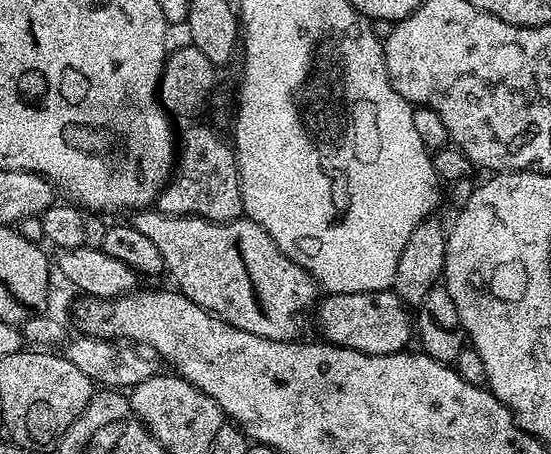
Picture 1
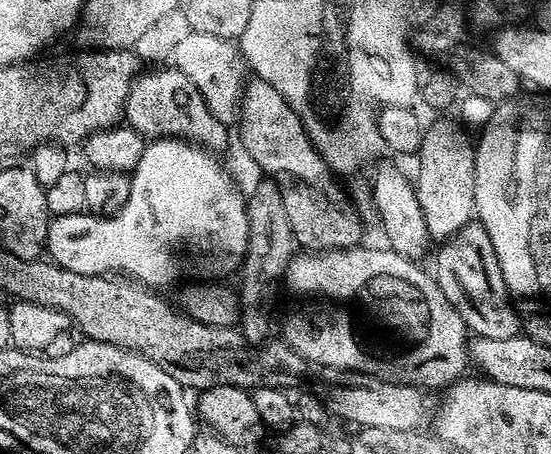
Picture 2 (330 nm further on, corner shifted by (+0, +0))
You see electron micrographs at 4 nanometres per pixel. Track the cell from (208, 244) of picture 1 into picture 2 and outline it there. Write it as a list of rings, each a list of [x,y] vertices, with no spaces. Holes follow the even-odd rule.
[[[357,246],[354,248],[343,248],[342,250],[330,250],[329,252],[314,252],[311,250],[301,251],[292,257],[288,264],[287,272],[282,280],[289,290],[296,296],[299,304],[296,310],[289,316],[284,324],[282,339],[285,344],[289,344],[309,365],[321,364],[324,370],[343,370],[345,372],[365,372],[371,376],[379,376],[382,380],[392,380],[395,384],[413,384],[416,388],[426,388],[429,390],[447,389],[448,385],[455,384],[457,380],[465,375],[464,372],[470,368],[468,359],[468,342],[470,333],[458,310],[450,306],[446,294],[436,284],[436,277],[431,271],[423,272],[421,265],[414,260],[408,260],[402,254],[392,251],[387,246],[381,248],[364,248]]]

